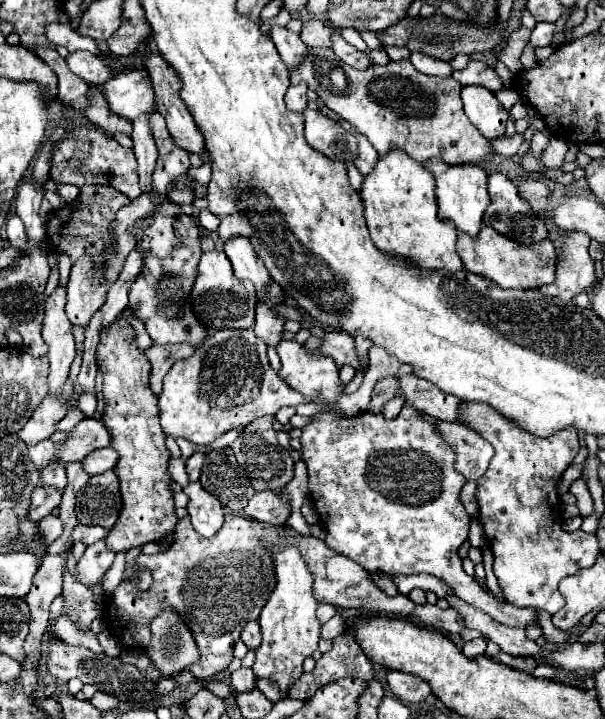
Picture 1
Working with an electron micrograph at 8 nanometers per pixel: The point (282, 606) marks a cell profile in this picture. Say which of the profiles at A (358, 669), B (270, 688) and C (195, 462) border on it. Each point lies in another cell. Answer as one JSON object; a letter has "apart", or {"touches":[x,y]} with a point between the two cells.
{"A":{"touches":[292,684]},"B":{"touches":[273,681]},"C":"apart"}

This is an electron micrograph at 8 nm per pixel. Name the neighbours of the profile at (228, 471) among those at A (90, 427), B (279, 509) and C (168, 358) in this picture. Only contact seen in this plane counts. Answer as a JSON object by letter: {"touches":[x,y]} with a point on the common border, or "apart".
{"A":"apart","B":{"touches":[248,501]},"C":"apart"}

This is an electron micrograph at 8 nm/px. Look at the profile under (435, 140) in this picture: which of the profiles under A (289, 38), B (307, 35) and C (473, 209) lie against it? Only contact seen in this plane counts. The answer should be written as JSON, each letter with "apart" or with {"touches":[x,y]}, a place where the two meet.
{"A":{"touches":[303,59]},"B":{"touches":[320,47]},"C":{"touches":[448,163]}}

